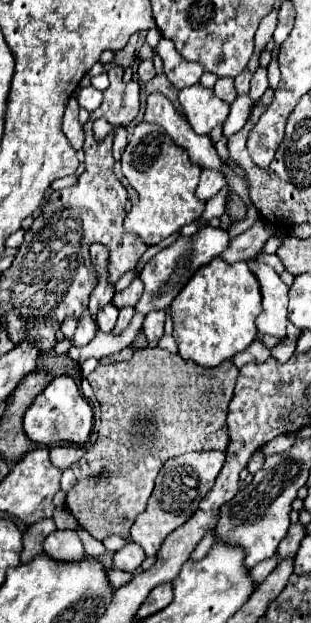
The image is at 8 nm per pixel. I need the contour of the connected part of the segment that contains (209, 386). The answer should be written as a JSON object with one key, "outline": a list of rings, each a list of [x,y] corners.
{"outline":[[[160,347],[138,349],[130,361],[98,365],[90,375],[88,383],[94,389],[94,397],[102,407],[98,439],[90,449],[72,465],[76,477],[76,487],[66,497],[66,507],[72,511],[80,527],[84,527],[94,539],[104,539],[108,535],[130,537],[130,527],[146,509],[146,501],[154,489],[154,479],[160,467],[170,459],[188,451],[226,451],[228,429],[226,413],[228,403],[234,393],[238,369],[232,361],[224,361],[218,367],[206,369],[194,361],[184,361],[176,353],[168,353]]]}

